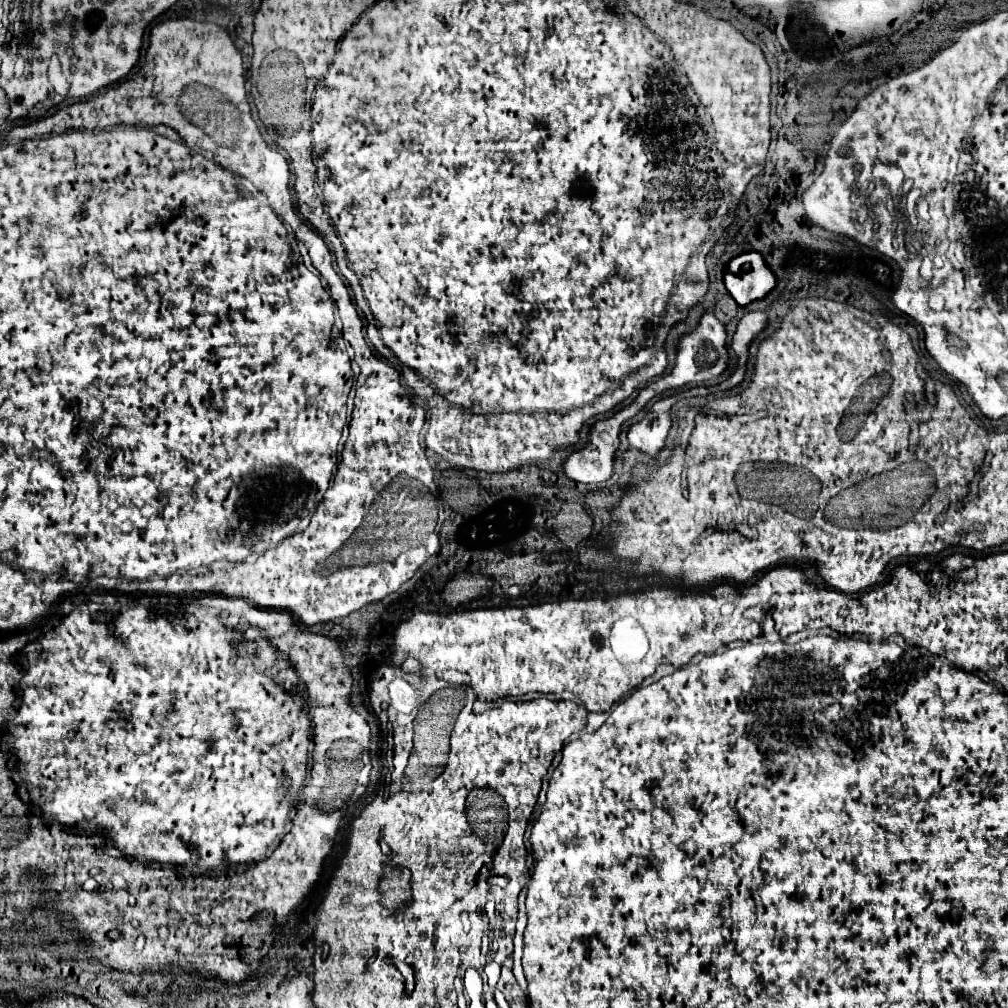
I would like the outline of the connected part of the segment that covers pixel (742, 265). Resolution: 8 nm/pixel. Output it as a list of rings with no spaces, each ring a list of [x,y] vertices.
[[[744,252],[736,256],[724,274],[724,284],[740,306],[766,298],[778,284],[778,278],[768,268],[758,252]]]

